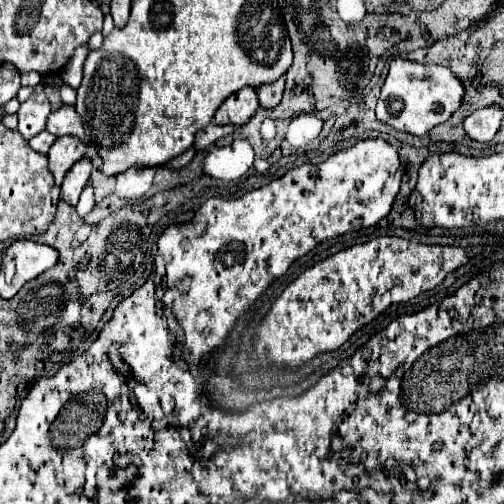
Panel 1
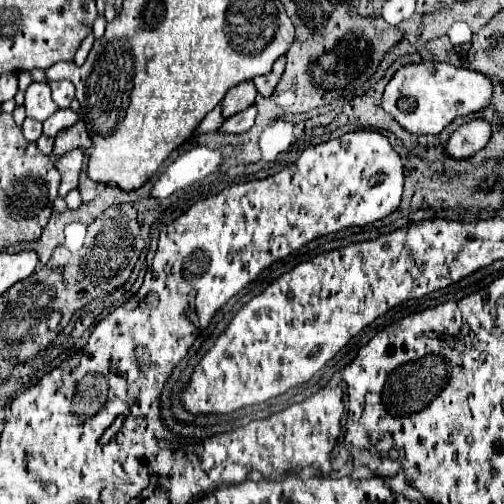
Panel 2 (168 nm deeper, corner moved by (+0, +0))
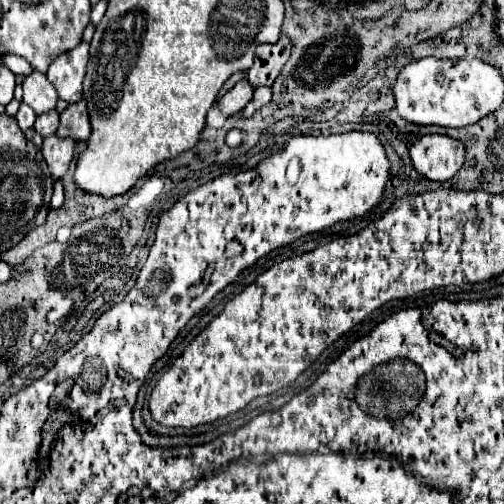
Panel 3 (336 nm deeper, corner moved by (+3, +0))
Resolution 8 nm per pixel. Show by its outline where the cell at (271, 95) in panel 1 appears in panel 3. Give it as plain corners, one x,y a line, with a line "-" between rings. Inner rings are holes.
280,37
280,41
274,45
260,45
260,49
256,51
256,61
252,69
248,69
250,85
252,87
272,85
288,57
290,57
288,37

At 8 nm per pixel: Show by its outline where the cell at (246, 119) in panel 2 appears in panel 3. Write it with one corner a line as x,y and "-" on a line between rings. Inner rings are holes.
258,87
258,89
254,89
252,101
242,109
242,117
252,117
254,111
258,111
260,107
264,107
270,101
270,97
272,97
270,87

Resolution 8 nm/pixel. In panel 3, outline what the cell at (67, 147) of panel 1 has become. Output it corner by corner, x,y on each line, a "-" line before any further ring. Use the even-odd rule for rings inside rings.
84,101
72,103
60,115
60,127
56,131
58,137
70,137
74,141
86,141
90,137
90,121

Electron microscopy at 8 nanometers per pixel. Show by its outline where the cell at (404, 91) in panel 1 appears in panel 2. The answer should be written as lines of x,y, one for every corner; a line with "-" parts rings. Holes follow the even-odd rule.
423,61
401,67
383,93
383,109
409,133
439,135
453,119
483,111
493,99
493,81
465,67
451,63

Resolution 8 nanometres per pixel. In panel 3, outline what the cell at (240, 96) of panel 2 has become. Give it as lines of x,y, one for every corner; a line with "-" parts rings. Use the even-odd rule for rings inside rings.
244,77
242,81
238,81
238,83
218,101
218,109
222,111
224,117
232,117
232,115
240,113
240,111
248,105
248,101
252,99
252,93
254,93
254,89
252,89
252,85
248,83
248,79

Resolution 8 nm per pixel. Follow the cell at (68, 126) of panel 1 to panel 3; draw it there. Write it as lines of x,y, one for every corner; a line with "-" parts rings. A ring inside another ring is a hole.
56,109
40,115
34,123
34,129
42,135
42,137
48,137
48,135
54,135
56,129
58,129
58,119
60,119
60,113

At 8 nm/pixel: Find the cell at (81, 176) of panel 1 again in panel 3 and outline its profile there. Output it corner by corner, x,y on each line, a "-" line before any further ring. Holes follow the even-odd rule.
54,135
44,139
44,145
40,151
42,151
54,179
64,177
64,173
68,171
72,159
74,159
74,149
76,149
76,143
70,139
62,139
62,137
54,137

